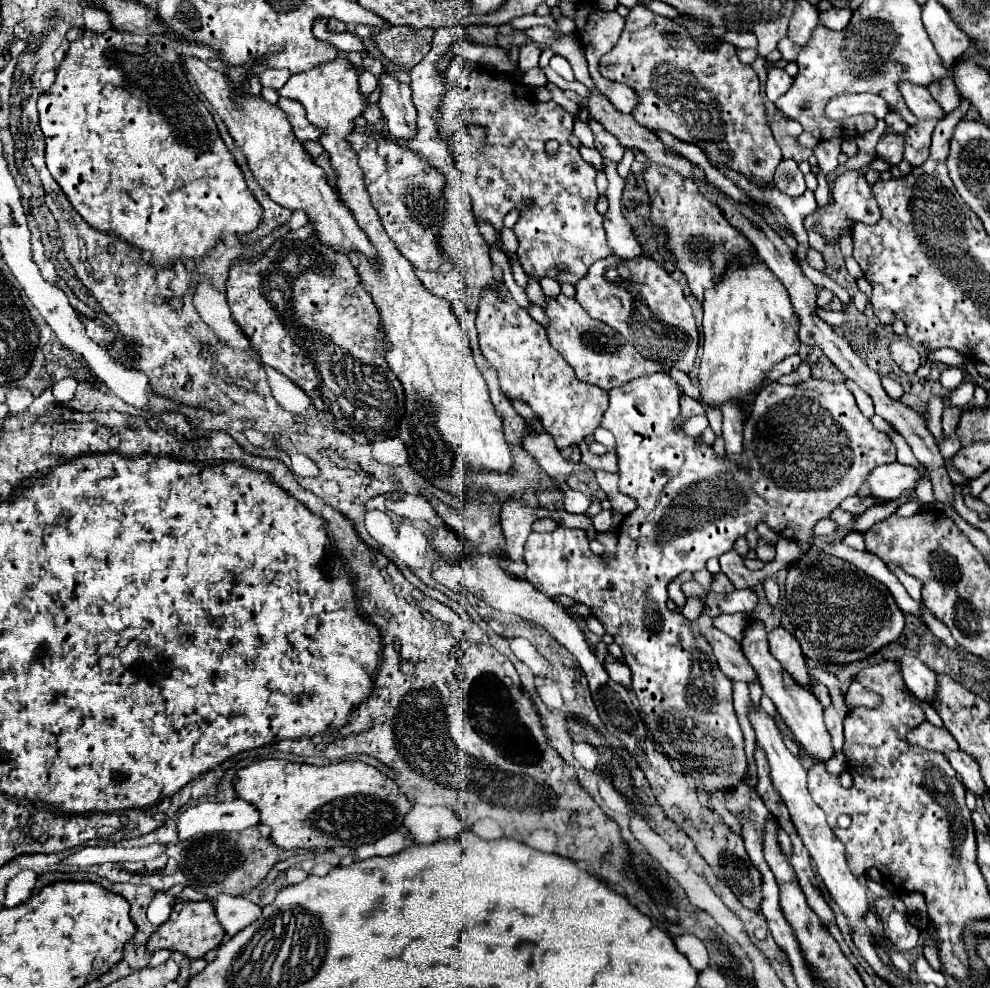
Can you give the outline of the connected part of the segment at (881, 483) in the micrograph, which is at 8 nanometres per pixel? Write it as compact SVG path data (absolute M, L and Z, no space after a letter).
M890 463L890 465L880 465L868 473L866 483L870 485L870 495L880 497L880 499L896 499L900 497L906 489L916 487L916 481L920 479L920 471L908 465Z

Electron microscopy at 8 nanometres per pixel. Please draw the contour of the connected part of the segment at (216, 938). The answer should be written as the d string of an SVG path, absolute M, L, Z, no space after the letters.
M176 901L170 917L166 923L162 923L152 937L148 939L148 951L160 951L160 949L168 949L168 951L180 951L182 955L190 957L190 959L198 959L198 957L206 957L206 953L214 951L224 939L224 929L222 925L216 921L214 915L214 905L210 901Z

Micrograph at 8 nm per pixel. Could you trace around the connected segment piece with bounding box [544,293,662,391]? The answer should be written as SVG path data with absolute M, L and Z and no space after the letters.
M562 293L558 297L546 297L544 313L548 317L546 331L548 331L550 345L568 361L568 365L574 369L580 381L586 381L610 391L636 377L642 377L644 373L662 371L660 363L640 357L634 345L630 345L624 337L620 337L612 327L592 319L580 307L580 303L572 297L566 297Z

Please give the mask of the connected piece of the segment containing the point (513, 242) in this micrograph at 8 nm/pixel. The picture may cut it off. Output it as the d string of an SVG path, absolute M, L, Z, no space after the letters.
M504 227L501 231L501 237L503 240L504 248L503 251L507 258L510 260L511 255L517 252L518 241L514 233L510 232L510 229Z

